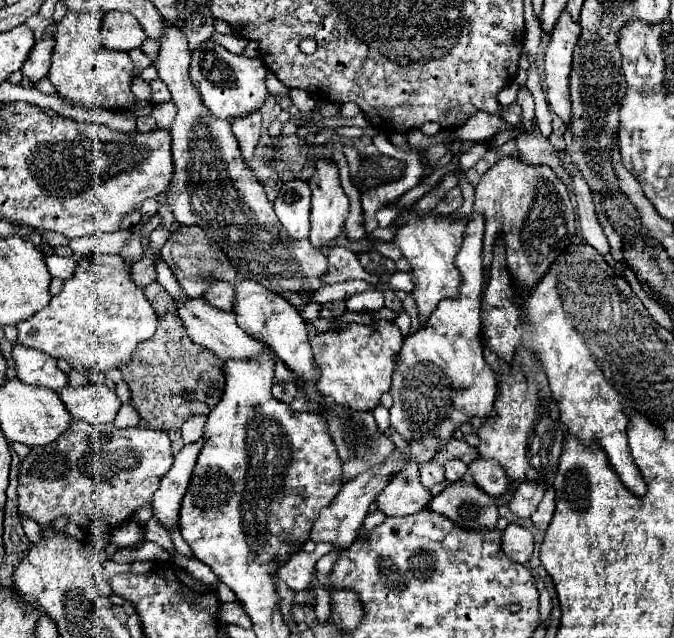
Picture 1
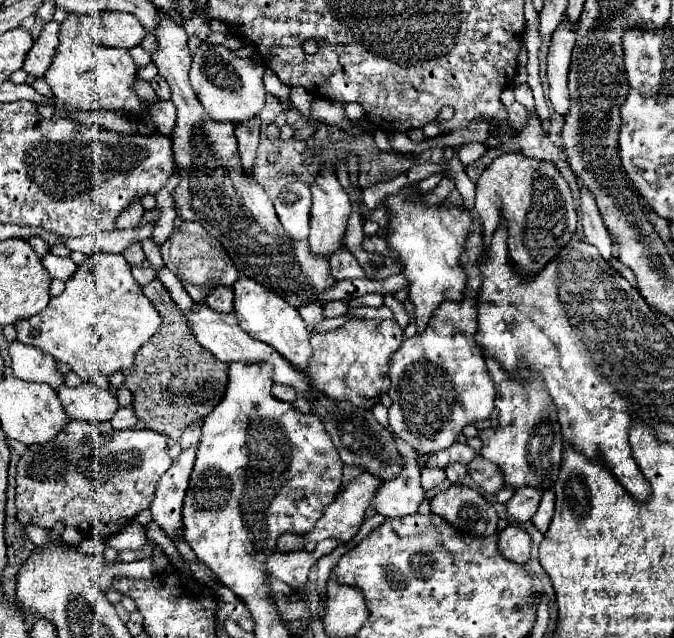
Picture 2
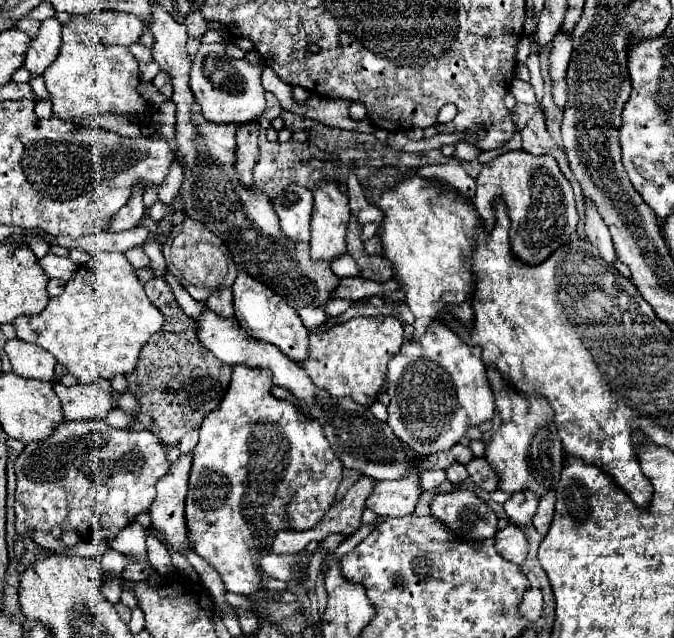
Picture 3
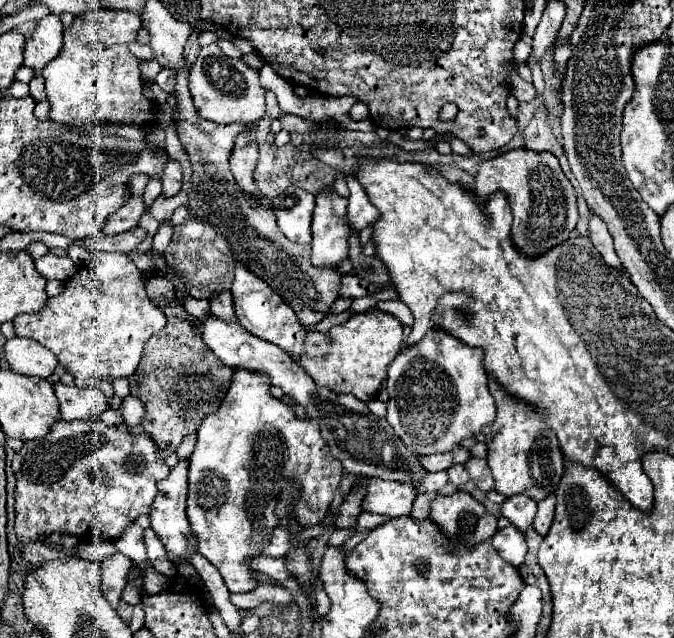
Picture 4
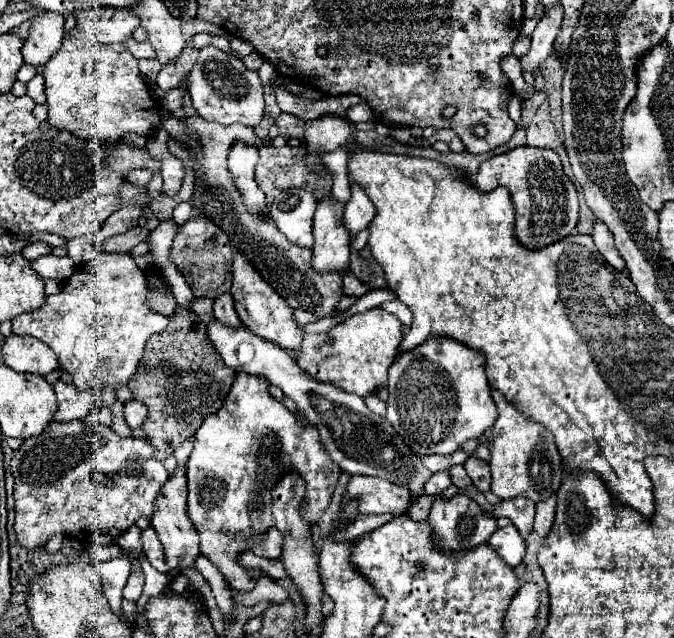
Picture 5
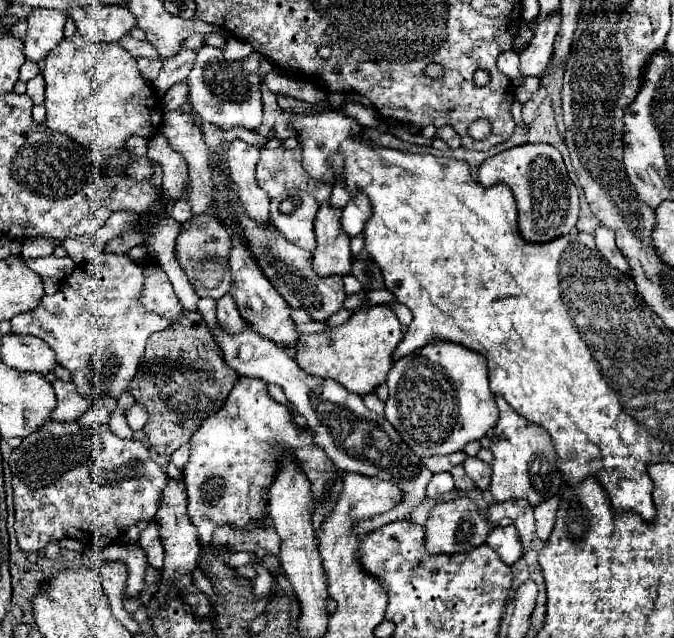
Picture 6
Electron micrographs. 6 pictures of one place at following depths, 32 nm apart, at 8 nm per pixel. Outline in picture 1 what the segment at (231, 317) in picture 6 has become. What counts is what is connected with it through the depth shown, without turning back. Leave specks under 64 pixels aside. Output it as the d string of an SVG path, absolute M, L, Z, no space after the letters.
M212 282L212 284L204 290L204 298L206 298L208 304L212 304L214 308L228 310L228 308L232 308L234 286L228 284L228 282Z

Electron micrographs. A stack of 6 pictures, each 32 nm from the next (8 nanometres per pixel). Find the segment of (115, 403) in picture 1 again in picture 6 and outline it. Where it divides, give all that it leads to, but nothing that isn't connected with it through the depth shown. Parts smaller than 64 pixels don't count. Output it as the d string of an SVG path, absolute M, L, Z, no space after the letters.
M56 380L52 386L54 386L54 392L56 392L56 400L58 400L56 410L52 412L52 420L56 420L56 422L76 420L98 400L98 396L78 394L78 390L72 382Z

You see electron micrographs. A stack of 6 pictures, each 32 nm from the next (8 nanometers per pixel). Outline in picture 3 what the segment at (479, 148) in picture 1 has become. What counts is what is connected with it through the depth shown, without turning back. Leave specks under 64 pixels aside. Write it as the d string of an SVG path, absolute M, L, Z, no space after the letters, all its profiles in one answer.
M461 142L459 144L454 145L455 151L454 155L464 161L472 161L478 157L478 155L482 152L478 149L474 144L468 142Z

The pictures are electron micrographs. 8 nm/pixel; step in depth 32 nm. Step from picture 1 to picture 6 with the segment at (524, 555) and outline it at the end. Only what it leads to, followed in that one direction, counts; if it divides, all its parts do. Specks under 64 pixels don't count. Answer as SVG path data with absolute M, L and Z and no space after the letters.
M512 524L506 526L506 528L496 526L496 528L490 532L486 544L488 544L490 548L494 548L494 550L498 552L498 556L500 556L508 566L516 564L516 562L522 558L522 554L524 554L522 544L520 544L518 530L516 530Z

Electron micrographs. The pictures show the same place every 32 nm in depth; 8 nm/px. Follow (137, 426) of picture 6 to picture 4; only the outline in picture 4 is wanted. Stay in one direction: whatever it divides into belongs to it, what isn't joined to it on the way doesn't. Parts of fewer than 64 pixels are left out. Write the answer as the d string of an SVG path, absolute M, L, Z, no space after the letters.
M132 394L126 396L126 398L122 400L122 404L120 404L120 410L124 412L128 426L136 426L136 424L142 422L144 406L142 406L142 402L140 402L136 396L132 396Z

